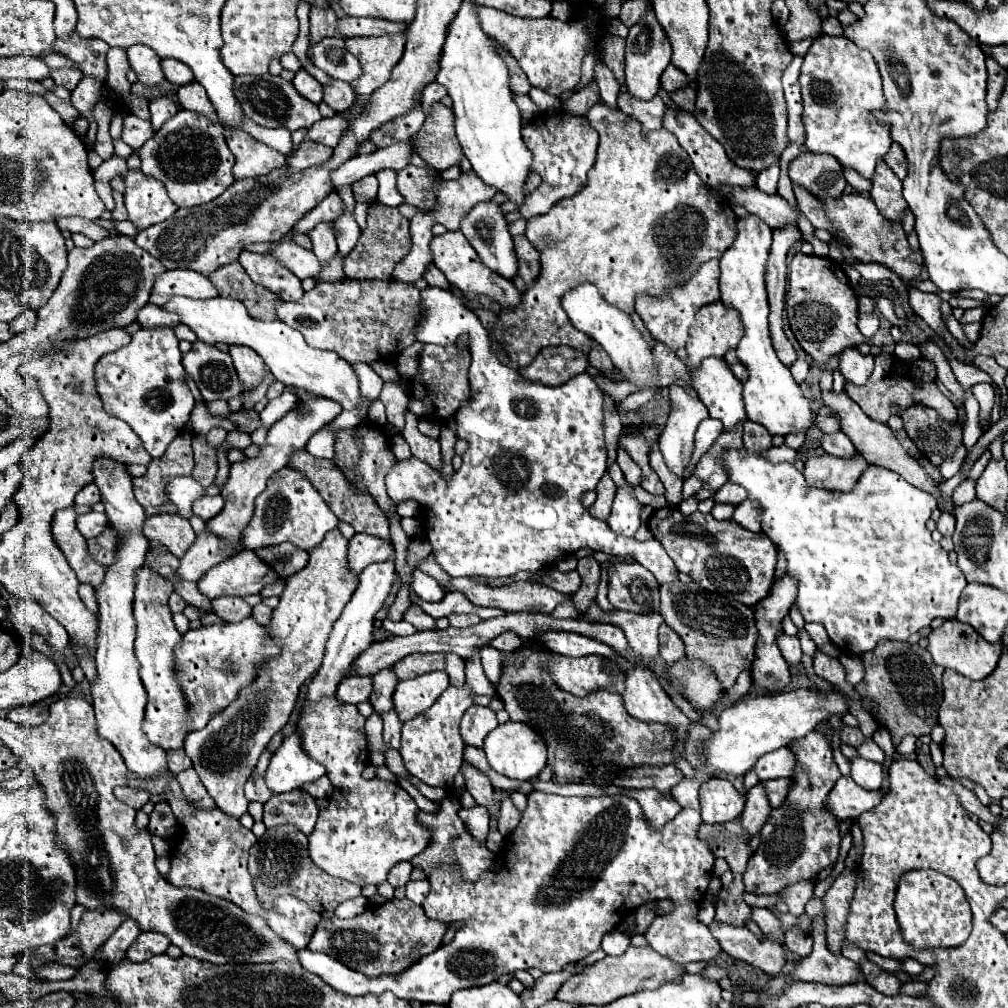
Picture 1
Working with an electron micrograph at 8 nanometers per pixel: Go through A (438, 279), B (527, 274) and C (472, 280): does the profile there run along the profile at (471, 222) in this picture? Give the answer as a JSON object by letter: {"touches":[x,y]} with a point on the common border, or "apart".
{"A":"apart","B":{"touches":[515,257]},"C":{"touches":[480,259]}}

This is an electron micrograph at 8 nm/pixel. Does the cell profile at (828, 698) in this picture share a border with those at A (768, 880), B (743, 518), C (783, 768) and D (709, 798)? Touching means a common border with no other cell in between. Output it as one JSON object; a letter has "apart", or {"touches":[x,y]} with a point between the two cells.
{"A":{"touches":[801,737]},"B":"apart","C":{"touches":[767,753]},"D":{"touches":[698,793]}}

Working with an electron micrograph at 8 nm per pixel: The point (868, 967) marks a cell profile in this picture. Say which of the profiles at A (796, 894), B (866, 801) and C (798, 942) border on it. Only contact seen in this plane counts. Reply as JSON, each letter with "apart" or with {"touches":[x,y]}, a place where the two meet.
{"A":"apart","B":"apart","C":"apart"}

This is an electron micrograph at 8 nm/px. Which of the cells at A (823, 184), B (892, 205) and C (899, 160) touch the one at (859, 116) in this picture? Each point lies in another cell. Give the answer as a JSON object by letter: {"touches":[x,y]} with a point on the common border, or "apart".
{"A":{"touches":[825,153]},"B":{"touches":[875,166]},"C":{"touches":[887,150]}}

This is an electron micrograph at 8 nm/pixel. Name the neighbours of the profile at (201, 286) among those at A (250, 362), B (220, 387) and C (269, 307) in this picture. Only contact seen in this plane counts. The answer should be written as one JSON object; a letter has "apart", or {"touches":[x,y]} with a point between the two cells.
{"A":"apart","B":"apart","C":{"touches":[213,285]}}

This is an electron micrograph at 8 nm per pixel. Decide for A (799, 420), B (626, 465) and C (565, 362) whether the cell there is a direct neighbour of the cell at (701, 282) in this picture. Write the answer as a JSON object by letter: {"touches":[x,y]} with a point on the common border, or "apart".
{"A":{"touches":[718,279]},"B":"apart","C":"apart"}

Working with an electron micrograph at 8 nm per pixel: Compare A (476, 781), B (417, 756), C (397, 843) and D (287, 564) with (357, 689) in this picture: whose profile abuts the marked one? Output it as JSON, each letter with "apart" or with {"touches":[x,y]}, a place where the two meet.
{"A":"apart","B":"apart","C":{"touches":[344,701]},"D":"apart"}

